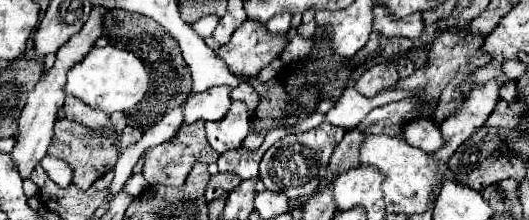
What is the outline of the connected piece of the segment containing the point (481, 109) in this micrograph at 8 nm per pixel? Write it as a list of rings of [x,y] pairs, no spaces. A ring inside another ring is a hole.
[[[498,76],[490,82],[486,82],[484,86],[476,88],[470,92],[468,100],[462,104],[460,110],[452,112],[444,122],[442,122],[442,138],[446,140],[446,146],[438,148],[438,152],[434,152],[434,158],[448,162],[448,158],[458,150],[460,144],[464,144],[472,132],[476,128],[480,128],[486,118],[490,116],[492,108],[498,102],[498,88],[510,80],[508,76]]]

